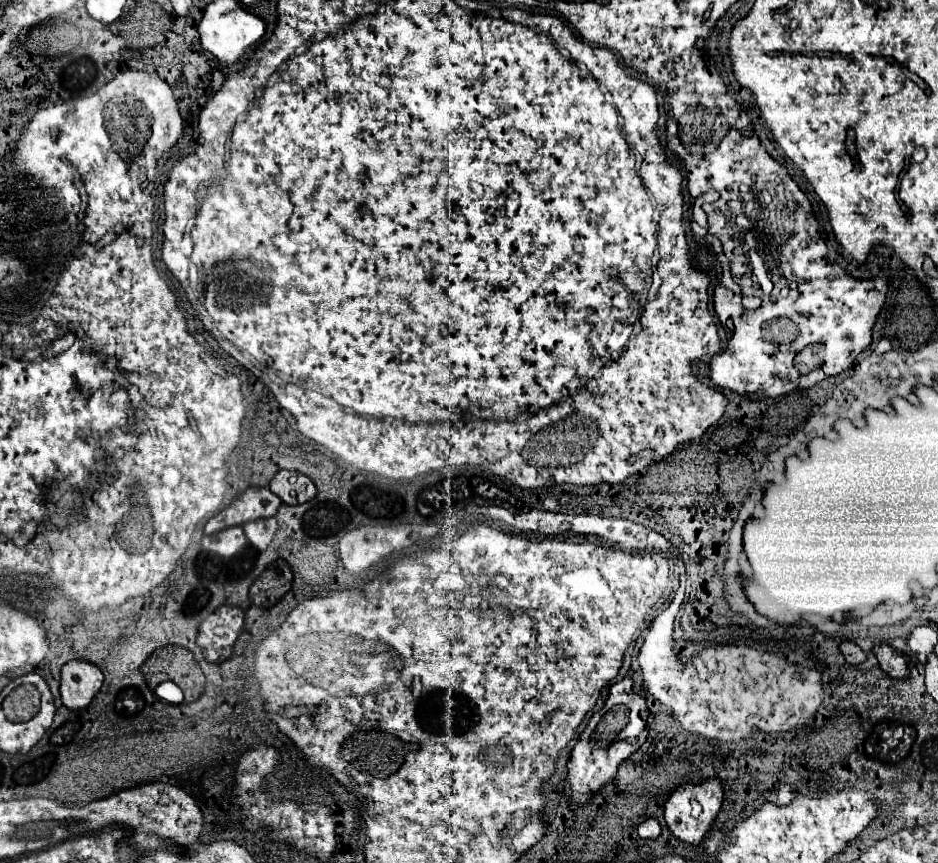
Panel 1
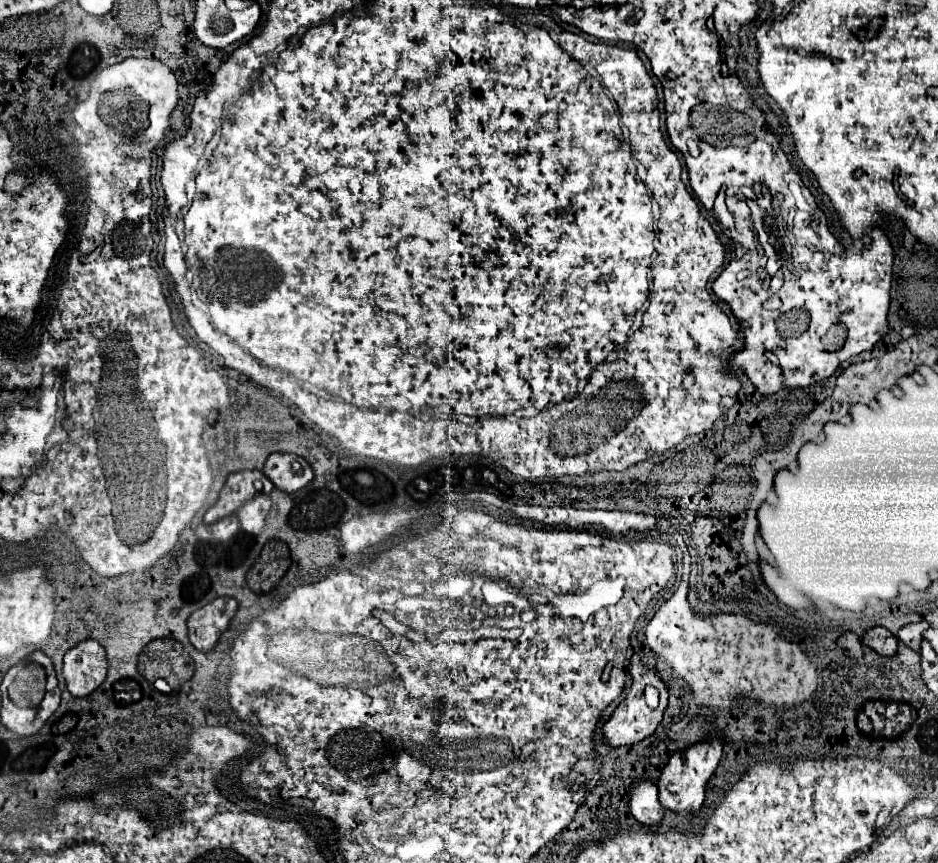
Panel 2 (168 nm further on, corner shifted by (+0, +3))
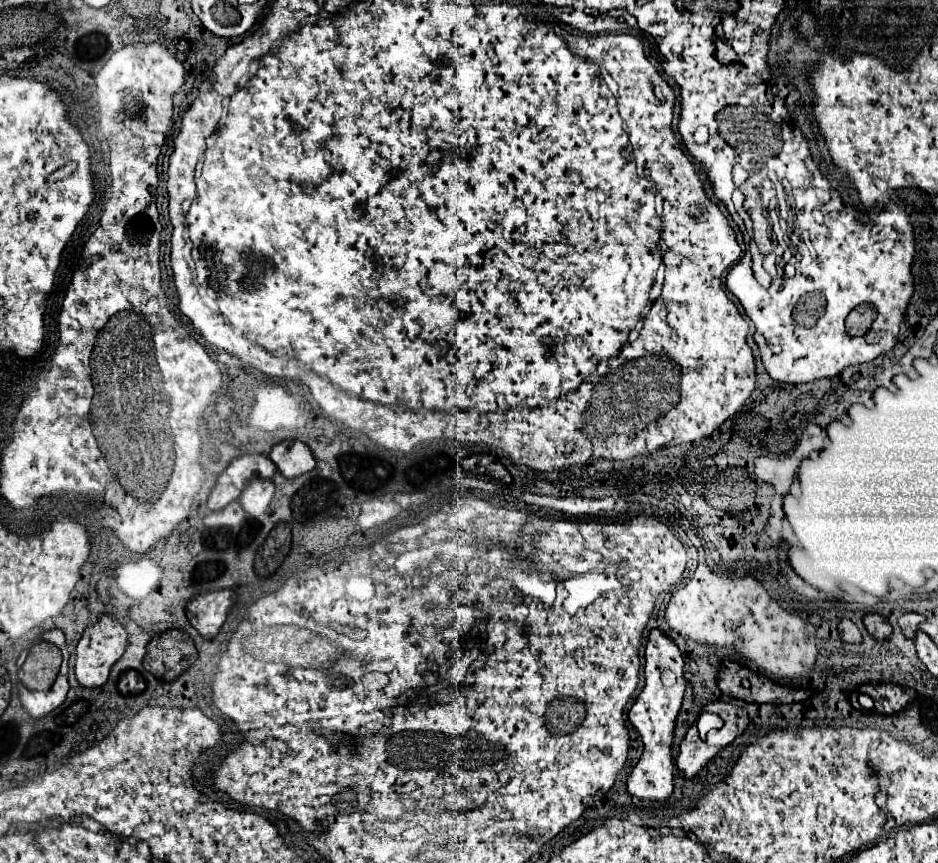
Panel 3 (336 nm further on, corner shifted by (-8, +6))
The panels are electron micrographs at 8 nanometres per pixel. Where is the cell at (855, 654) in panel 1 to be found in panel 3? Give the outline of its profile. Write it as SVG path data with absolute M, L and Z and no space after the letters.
M842 619L840 625L838 625L838 631L840 631L842 641L846 641L846 643L862 643L862 635L860 635L858 627L850 619Z

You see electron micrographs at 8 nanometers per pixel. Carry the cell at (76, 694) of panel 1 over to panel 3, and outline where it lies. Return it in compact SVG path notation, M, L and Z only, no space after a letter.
M100 617L76 645L76 679L82 687L102 687L112 665L124 655L128 633L112 617Z

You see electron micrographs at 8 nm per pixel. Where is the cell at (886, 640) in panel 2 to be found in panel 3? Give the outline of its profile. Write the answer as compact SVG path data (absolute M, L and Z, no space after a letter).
M866 615L864 625L874 639L888 639L892 635L892 625L882 615Z

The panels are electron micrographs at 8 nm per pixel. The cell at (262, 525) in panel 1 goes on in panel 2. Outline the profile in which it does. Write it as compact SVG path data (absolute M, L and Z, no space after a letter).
M256 494L246 504L242 504L242 508L236 514L238 514L238 520L240 520L242 528L248 534L260 534L268 510L270 510L268 494Z

